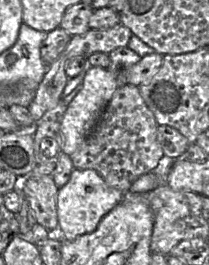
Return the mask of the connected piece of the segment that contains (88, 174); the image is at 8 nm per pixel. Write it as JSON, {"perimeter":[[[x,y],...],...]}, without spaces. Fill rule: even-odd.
{"perimeter":[[[74,168],[69,181],[58,190],[57,195],[58,230],[62,241],[71,242],[95,231],[101,219],[124,199],[124,195],[109,187],[95,170]]]}

